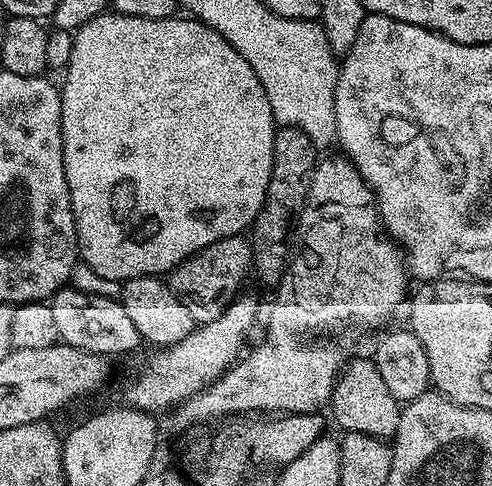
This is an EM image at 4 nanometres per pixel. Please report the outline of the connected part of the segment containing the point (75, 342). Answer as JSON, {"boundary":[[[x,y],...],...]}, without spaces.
{"boundary":[[[67,285],[50,298],[49,304],[57,333],[64,344],[106,357],[131,353],[139,345],[142,346],[143,340],[137,327],[130,321],[129,315],[125,314],[123,303],[116,298],[97,296]]]}

